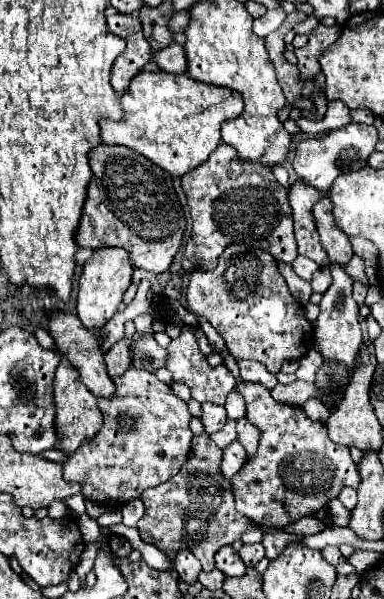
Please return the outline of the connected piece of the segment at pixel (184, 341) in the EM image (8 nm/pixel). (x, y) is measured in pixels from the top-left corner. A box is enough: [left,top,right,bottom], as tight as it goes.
[165,324,235,406]

